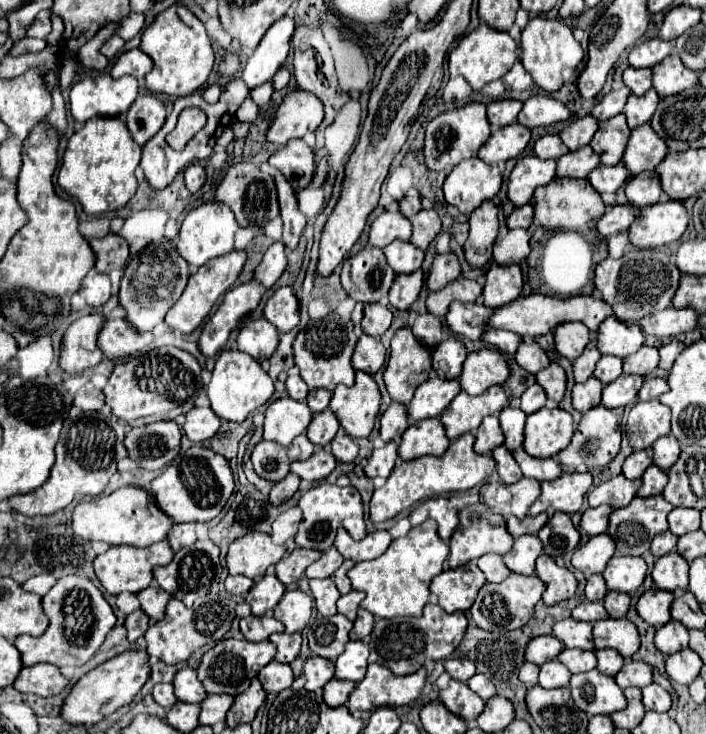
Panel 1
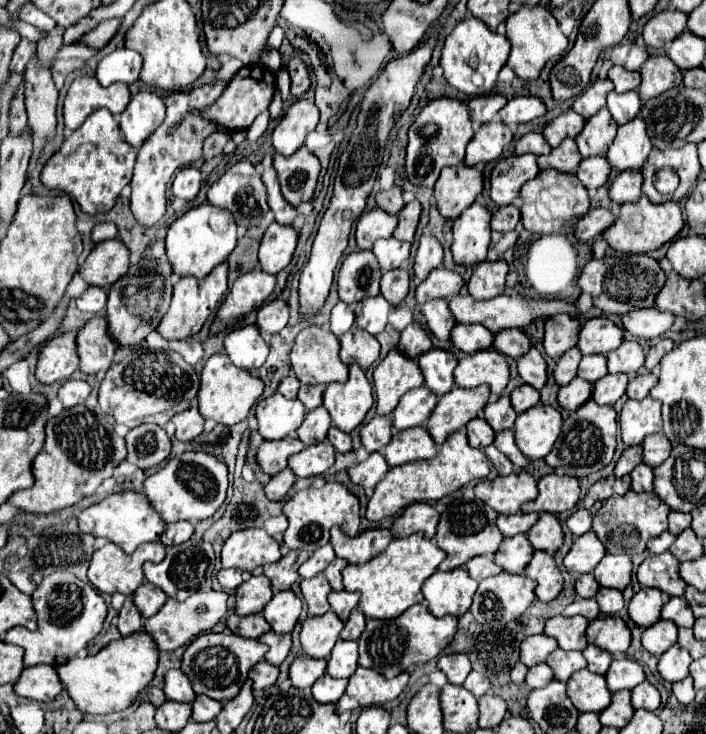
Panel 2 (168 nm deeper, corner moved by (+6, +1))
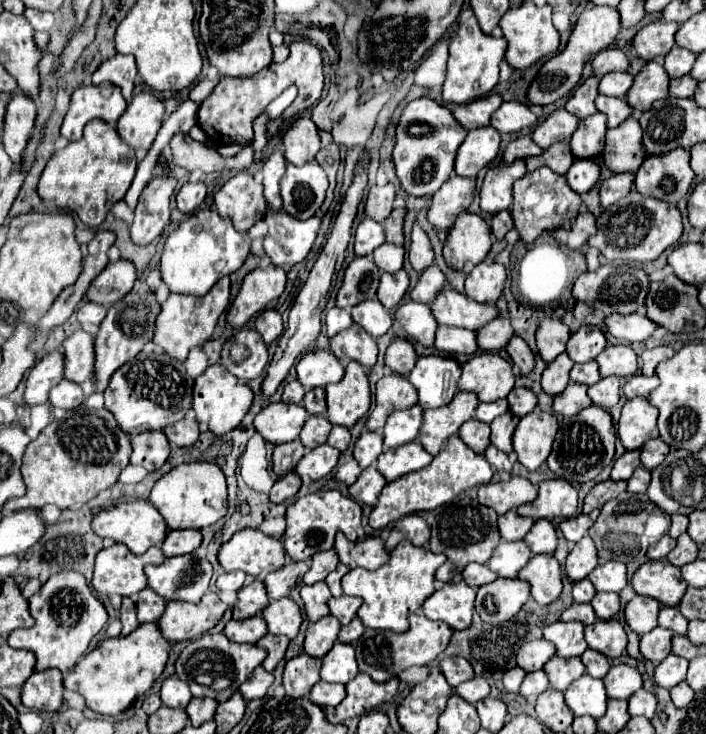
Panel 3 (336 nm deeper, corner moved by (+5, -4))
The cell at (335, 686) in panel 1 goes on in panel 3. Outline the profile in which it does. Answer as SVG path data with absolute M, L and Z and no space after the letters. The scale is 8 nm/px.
M320 680L310 692L310 700L318 706L338 706L344 700L344 694L346 688L342 684L328 684Z

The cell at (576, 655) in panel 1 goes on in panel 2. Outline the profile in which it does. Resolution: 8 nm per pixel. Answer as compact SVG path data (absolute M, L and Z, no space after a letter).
M557 649L555 653L551 653L551 657L547 657L547 665L553 669L555 679L565 683L577 669L587 667L587 661L579 651Z

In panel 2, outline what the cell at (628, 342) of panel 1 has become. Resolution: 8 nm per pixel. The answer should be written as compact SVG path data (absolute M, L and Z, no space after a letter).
M597 317L597 319L587 319L581 325L577 347L583 355L593 355L593 353L607 355L609 351L619 347L619 341L623 341L623 329L609 319Z

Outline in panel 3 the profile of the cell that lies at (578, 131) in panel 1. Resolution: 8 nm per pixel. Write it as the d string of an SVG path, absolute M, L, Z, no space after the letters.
M560 108L536 126L532 138L542 150L546 150L554 142L568 142L572 138L574 130L578 128L578 122L580 120L576 116L572 116L564 108Z

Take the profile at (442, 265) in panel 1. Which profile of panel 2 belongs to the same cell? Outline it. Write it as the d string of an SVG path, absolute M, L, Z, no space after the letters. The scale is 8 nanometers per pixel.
M423 235L419 239L419 247L417 247L417 257L415 257L415 277L419 281L423 281L427 277L427 273L431 273L433 269L443 265L443 247L441 243L433 237L433 235Z

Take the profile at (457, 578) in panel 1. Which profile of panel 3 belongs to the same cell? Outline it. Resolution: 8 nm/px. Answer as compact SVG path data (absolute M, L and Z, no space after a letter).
M464 580L448 582L424 602L422 610L430 620L442 620L452 626L452 630L464 630L472 620L474 598L476 590L472 590Z

